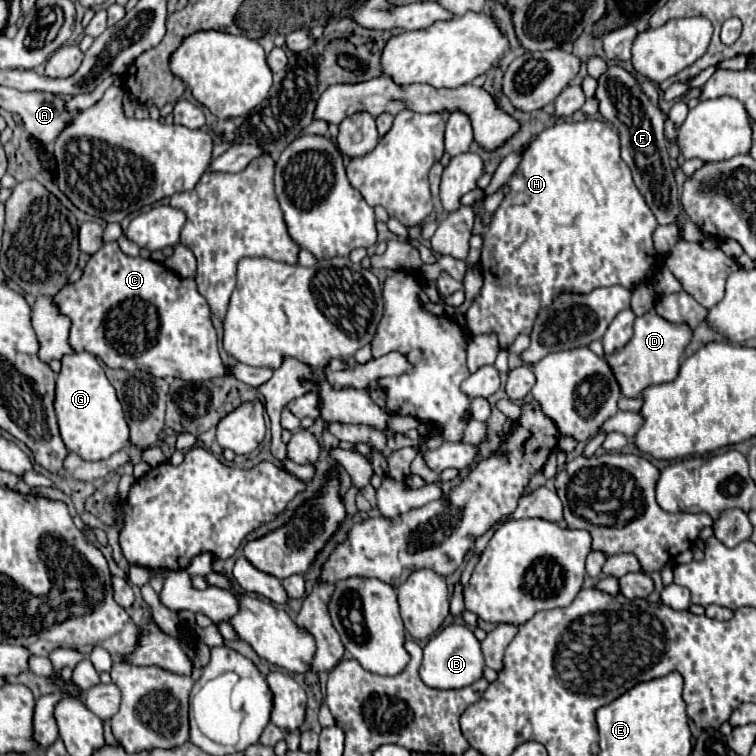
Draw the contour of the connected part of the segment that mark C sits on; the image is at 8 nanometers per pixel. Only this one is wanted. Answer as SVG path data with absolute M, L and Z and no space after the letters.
M116 241L104 243L102 249L90 257L88 265L84 267L84 275L54 295L54 303L72 319L70 345L74 351L88 351L100 357L108 367L126 371L140 369L152 373L154 377L178 377L184 381L208 381L230 375L230 367L222 363L216 347L210 307L198 293L194 279L182 279L166 265L152 259L130 257L118 247Z

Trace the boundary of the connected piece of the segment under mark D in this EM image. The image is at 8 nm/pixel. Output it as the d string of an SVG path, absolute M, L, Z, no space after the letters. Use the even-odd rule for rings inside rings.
M646 313L644 317L638 317L634 323L634 335L632 339L612 355L604 355L606 363L610 365L620 391L624 397L638 399L642 391L656 383L668 383L674 381L680 367L680 357L684 353L684 347L688 345L692 337L692 329L686 325L674 325L666 319L662 319L656 313Z

